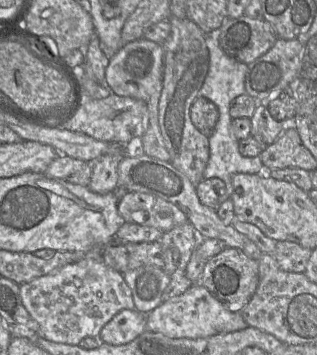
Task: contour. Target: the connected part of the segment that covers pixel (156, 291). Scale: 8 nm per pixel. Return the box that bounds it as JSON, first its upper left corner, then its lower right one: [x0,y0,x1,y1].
[122,265,171,315]

